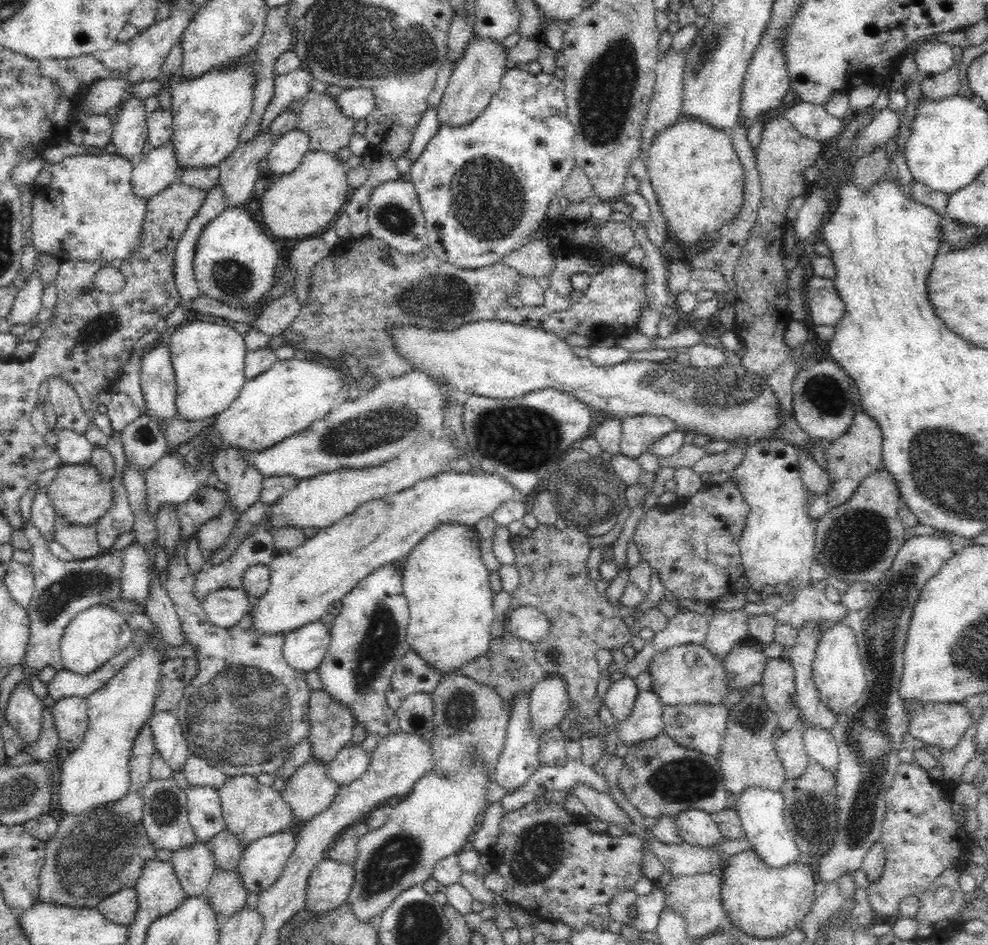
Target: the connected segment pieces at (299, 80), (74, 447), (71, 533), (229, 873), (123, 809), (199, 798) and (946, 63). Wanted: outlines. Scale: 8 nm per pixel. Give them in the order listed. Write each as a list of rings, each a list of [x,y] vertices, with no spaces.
[[[300,67],[293,73],[275,76],[275,93],[269,106],[263,115],[260,130],[268,126],[282,113],[290,109],[290,106],[313,90],[313,80],[316,79],[313,72]]]
[[[62,428],[58,432],[57,450],[64,465],[76,465],[89,462],[93,445],[86,439],[85,434],[78,434],[75,430]]]
[[[68,525],[57,528],[53,539],[66,547],[76,560],[96,557],[102,553],[97,539],[97,531],[92,525]]]
[[[237,866],[230,870],[216,867],[206,893],[209,894],[210,904],[220,921],[242,910],[250,894],[242,882]]]
[[[149,721],[142,726],[138,738],[134,740],[129,760],[130,786],[128,793],[116,802],[106,802],[92,810],[80,814],[61,814],[55,833],[45,842],[45,860],[39,876],[39,900],[54,905],[66,905],[76,908],[97,908],[101,900],[122,890],[132,888],[146,860],[156,858],[157,849],[150,842],[143,825],[143,790],[152,778],[151,760],[156,745]]]
[[[189,784],[185,791],[189,823],[197,840],[207,842],[220,830],[227,828],[223,819],[221,798],[215,788],[203,784]]]
[[[926,40],[921,42],[920,48],[913,53],[916,68],[929,75],[946,72],[954,66],[952,50],[944,42]]]

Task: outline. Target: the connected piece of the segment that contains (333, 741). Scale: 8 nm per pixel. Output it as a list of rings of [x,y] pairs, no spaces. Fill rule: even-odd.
[[[324,690],[312,691],[309,698],[308,714],[310,717],[310,740],[312,741],[312,752],[318,760],[330,762],[334,757],[351,742],[356,728],[355,716],[349,706],[344,706],[338,700],[334,700]]]

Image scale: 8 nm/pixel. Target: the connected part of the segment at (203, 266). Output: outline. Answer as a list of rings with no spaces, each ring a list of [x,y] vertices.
[[[228,206],[216,218],[206,223],[198,234],[195,243],[194,278],[198,281],[199,292],[216,300],[227,302],[230,306],[254,306],[262,296],[268,294],[274,274],[276,274],[276,248],[270,236],[262,230],[263,225],[254,220],[254,216],[243,206]]]

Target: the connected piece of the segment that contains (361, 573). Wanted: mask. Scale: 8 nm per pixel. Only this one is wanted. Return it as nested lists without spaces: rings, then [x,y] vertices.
[[[476,464],[474,465],[473,470],[473,472],[456,472],[449,468],[439,474],[436,474],[435,476],[432,476],[431,478],[426,478],[425,480],[418,482],[414,487],[411,487],[408,490],[402,490],[400,493],[390,494],[388,497],[366,502],[364,505],[358,505],[358,510],[354,510],[353,514],[338,520],[338,522],[336,522],[334,526],[330,526],[330,528],[320,529],[314,538],[306,539],[304,544],[301,544],[300,546],[297,546],[289,551],[279,552],[269,564],[271,576],[270,588],[268,588],[268,592],[266,592],[266,594],[264,594],[260,599],[255,600],[258,602],[258,605],[255,606],[255,609],[251,614],[253,616],[254,628],[257,628],[259,632],[265,632],[265,634],[278,634],[278,632],[284,632],[287,634],[289,631],[300,628],[305,624],[316,622],[317,620],[320,620],[320,617],[323,614],[327,613],[326,608],[328,608],[328,606],[337,600],[342,600],[343,597],[350,592],[350,590],[353,590],[363,580],[363,578],[366,578],[371,572],[374,572],[374,570],[378,569],[380,566],[384,566],[384,564],[396,563],[398,560],[403,559],[414,548],[414,545],[417,545],[422,538],[431,534],[438,526],[452,522],[474,528],[480,521],[486,519],[487,517],[492,518],[494,512],[500,508],[500,505],[506,504],[506,502],[518,502],[519,499],[521,499],[518,491],[514,489],[514,485],[506,481],[502,475],[482,470],[480,469],[480,466]]]

